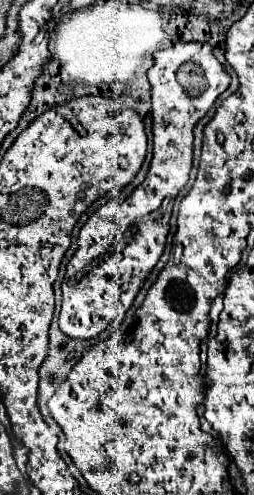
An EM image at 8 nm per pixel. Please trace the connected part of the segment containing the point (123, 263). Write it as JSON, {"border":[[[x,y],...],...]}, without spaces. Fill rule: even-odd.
{"border":[[[179,43],[175,47],[157,51],[153,55],[153,59],[155,59],[155,63],[147,73],[152,93],[153,161],[151,161],[151,167],[149,167],[145,181],[123,203],[118,204],[118,199],[112,199],[99,207],[89,217],[89,221],[83,225],[83,229],[79,233],[79,249],[67,265],[67,275],[63,281],[63,307],[59,313],[61,331],[73,339],[93,339],[101,331],[105,331],[107,325],[113,323],[115,319],[121,319],[121,321],[125,319],[127,309],[133,305],[139,289],[145,285],[149,273],[153,271],[159,257],[163,255],[175,197],[187,185],[189,173],[191,173],[193,127],[213,107],[215,99],[231,83],[229,73],[217,61],[217,57],[213,55],[213,47],[209,43]],[[117,235],[123,235],[123,237],[127,235],[129,242],[125,243],[124,247],[118,247],[114,251]]]}

